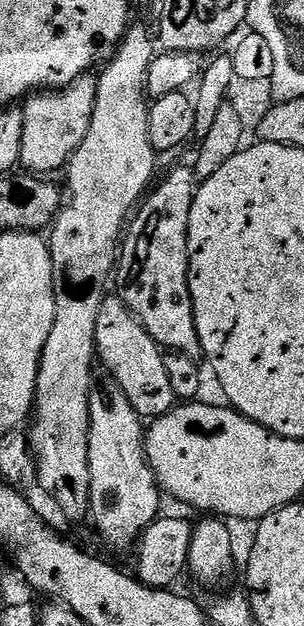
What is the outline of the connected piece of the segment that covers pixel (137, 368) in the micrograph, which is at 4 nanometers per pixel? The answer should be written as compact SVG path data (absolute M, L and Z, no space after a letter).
M106 295L103 306L99 306L99 319L95 322L95 342L96 359L105 363L104 371L113 377L123 394L127 394L131 406L135 406L138 414L143 418L156 418L173 411L178 399L167 378L165 352L155 342L155 338L151 338L151 334L143 330L143 326L120 295Z

